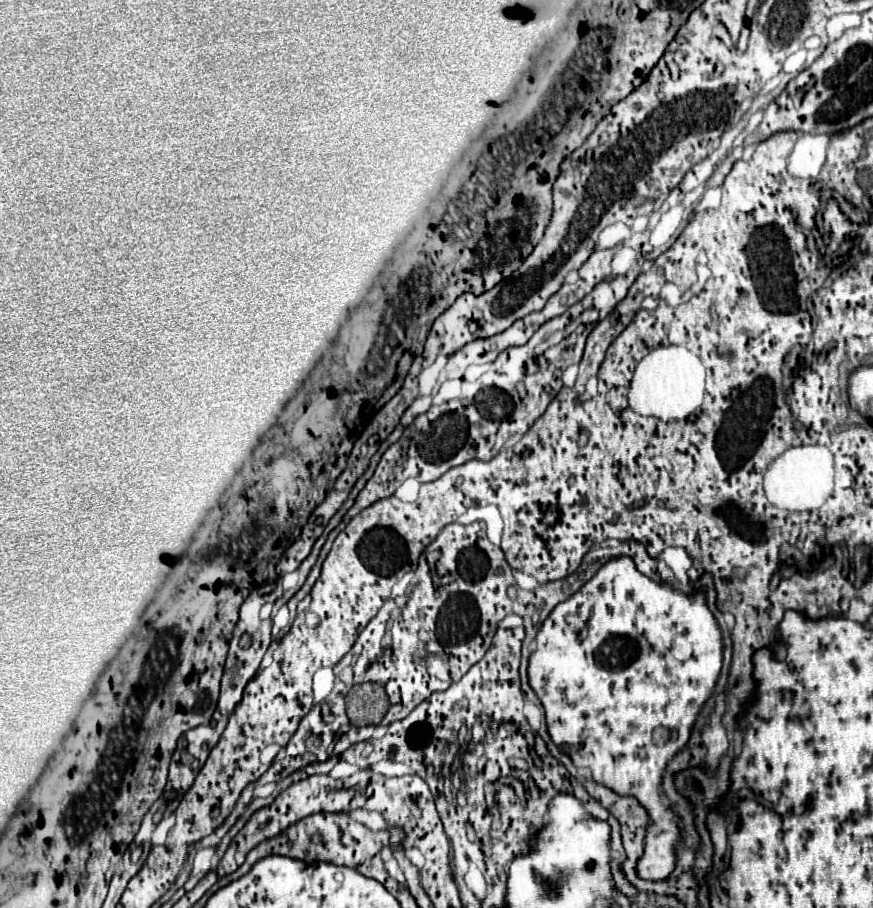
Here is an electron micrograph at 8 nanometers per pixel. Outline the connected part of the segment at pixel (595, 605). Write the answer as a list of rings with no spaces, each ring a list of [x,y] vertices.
[[[612,557],[608,563],[604,563],[600,567],[600,571],[588,583],[582,585],[582,589],[578,589],[570,599],[556,605],[556,609],[542,623],[542,627],[536,635],[536,651],[530,655],[530,663],[528,663],[528,679],[530,679],[530,687],[540,697],[540,701],[546,709],[546,725],[548,725],[548,733],[550,733],[552,741],[558,745],[560,751],[564,751],[572,757],[576,767],[590,769],[596,783],[608,785],[608,789],[616,789],[616,793],[636,797],[640,801],[640,805],[644,805],[648,809],[648,815],[652,817],[652,829],[648,829],[648,841],[646,841],[646,847],[644,847],[644,857],[640,859],[640,865],[638,865],[638,873],[640,873],[642,879],[650,879],[650,881],[666,879],[666,877],[670,877],[670,873],[676,867],[676,843],[678,843],[678,837],[680,837],[680,827],[678,827],[680,819],[672,811],[672,807],[662,805],[660,785],[662,785],[666,765],[682,749],[686,749],[686,745],[690,741],[690,735],[692,735],[694,721],[696,721],[700,709],[704,707],[704,703],[710,699],[710,695],[714,691],[714,685],[716,685],[716,681],[720,677],[720,671],[722,671],[722,647],[724,647],[722,645],[722,631],[720,631],[720,625],[718,625],[716,617],[708,609],[704,587],[700,587],[692,595],[686,595],[686,593],[670,587],[668,583],[652,581],[644,573],[638,573],[638,569],[636,569],[636,565],[630,557]]]

